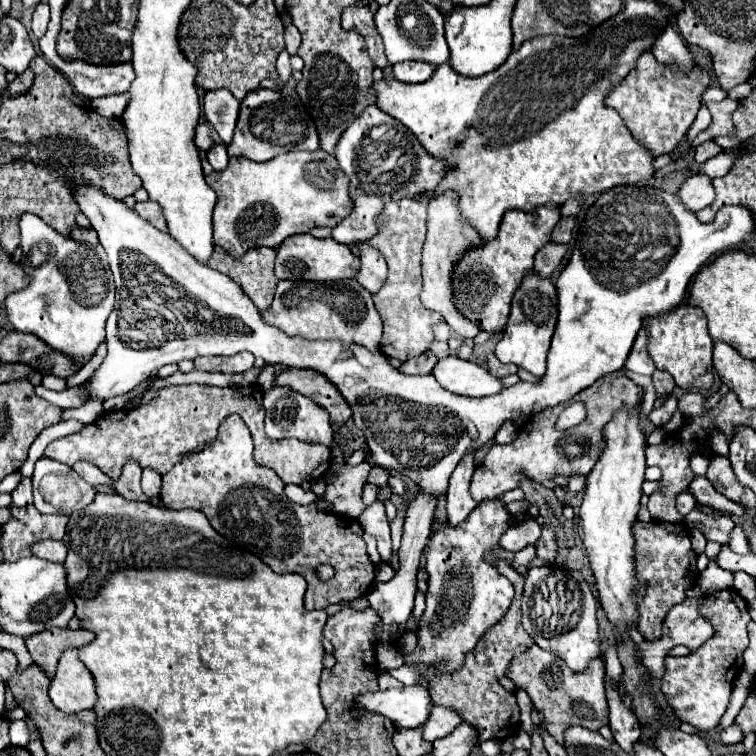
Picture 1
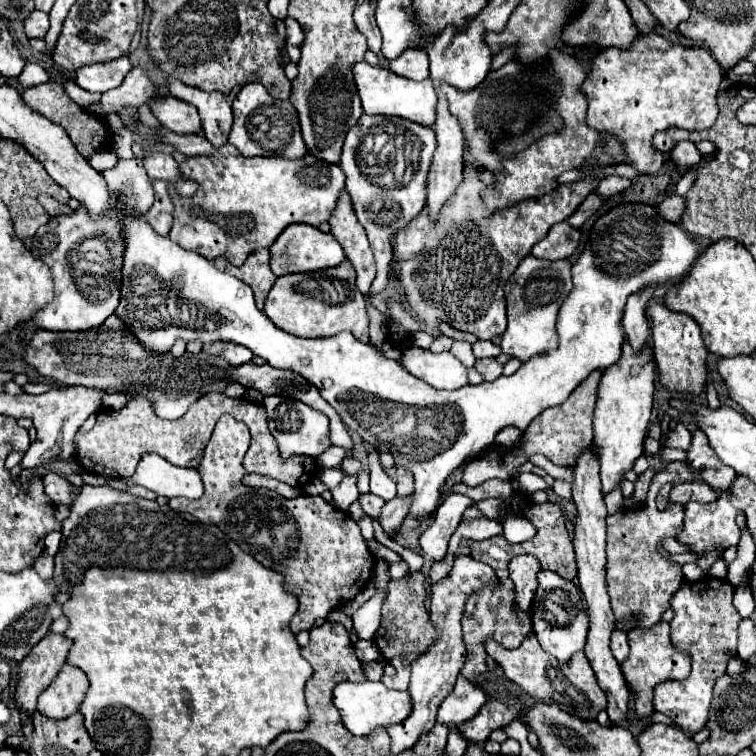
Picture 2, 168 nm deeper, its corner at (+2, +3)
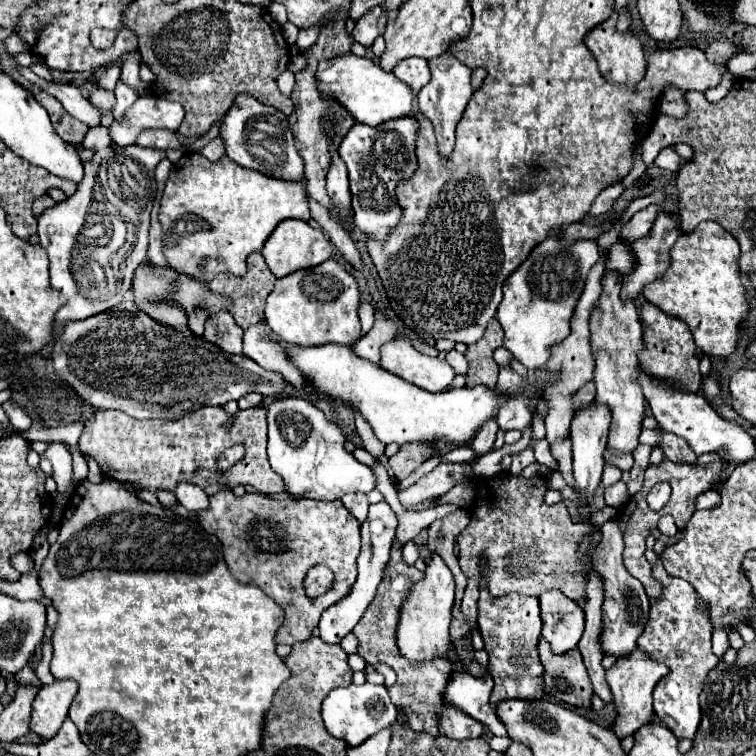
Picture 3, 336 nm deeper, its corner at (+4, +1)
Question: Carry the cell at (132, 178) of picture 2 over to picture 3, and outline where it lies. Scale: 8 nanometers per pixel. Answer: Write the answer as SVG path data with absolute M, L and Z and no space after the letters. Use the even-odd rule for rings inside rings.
M104 125L92 127L84 137L82 147L94 151L94 157L90 161L84 161L84 177L78 183L76 193L56 203L54 207L50 207L50 209L56 209L56 217L54 217L56 223L50 225L56 229L46 227L44 229L46 233L40 233L40 245L46 249L50 259L50 285L60 293L70 295L70 301L56 315L56 321L62 321L62 323L86 319L86 317L98 315L100 311L108 311L116 307L118 303L122 303L126 291L132 289L134 273L144 263L146 249L148 249L150 211L152 211L152 201L156 195L154 169L166 157L164 151L150 149L150 147L114 145Z

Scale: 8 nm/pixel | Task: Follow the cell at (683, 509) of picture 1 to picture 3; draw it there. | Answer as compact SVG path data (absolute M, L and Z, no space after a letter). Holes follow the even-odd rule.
M710 489L696 499L696 509L712 509L716 505L720 505L720 493L716 489Z

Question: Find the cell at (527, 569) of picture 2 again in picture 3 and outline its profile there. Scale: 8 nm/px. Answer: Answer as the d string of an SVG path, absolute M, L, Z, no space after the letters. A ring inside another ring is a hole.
M480 559L480 599L478 599L478 629L484 639L484 649L490 655L488 669L494 677L494 689L490 703L496 707L504 699L542 699L544 697L544 665L538 657L538 639L542 631L540 607L536 597L508 593L504 597L492 597L486 589L488 565L486 559Z

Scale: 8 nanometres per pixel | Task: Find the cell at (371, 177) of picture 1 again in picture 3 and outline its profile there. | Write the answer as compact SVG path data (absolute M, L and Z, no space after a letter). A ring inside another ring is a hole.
M414 117L390 119L376 127L356 123L338 147L340 157L348 167L354 221L356 227L362 229L366 235L384 239L402 215L396 203L394 189L400 179L408 179L416 171L416 153L414 153L416 131L418 131L418 123Z

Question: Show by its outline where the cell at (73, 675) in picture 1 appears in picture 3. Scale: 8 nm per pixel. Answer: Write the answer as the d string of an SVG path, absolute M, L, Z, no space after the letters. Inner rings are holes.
M56 681L38 689L32 703L30 731L42 739L52 739L68 717L68 707L78 691L76 681Z

